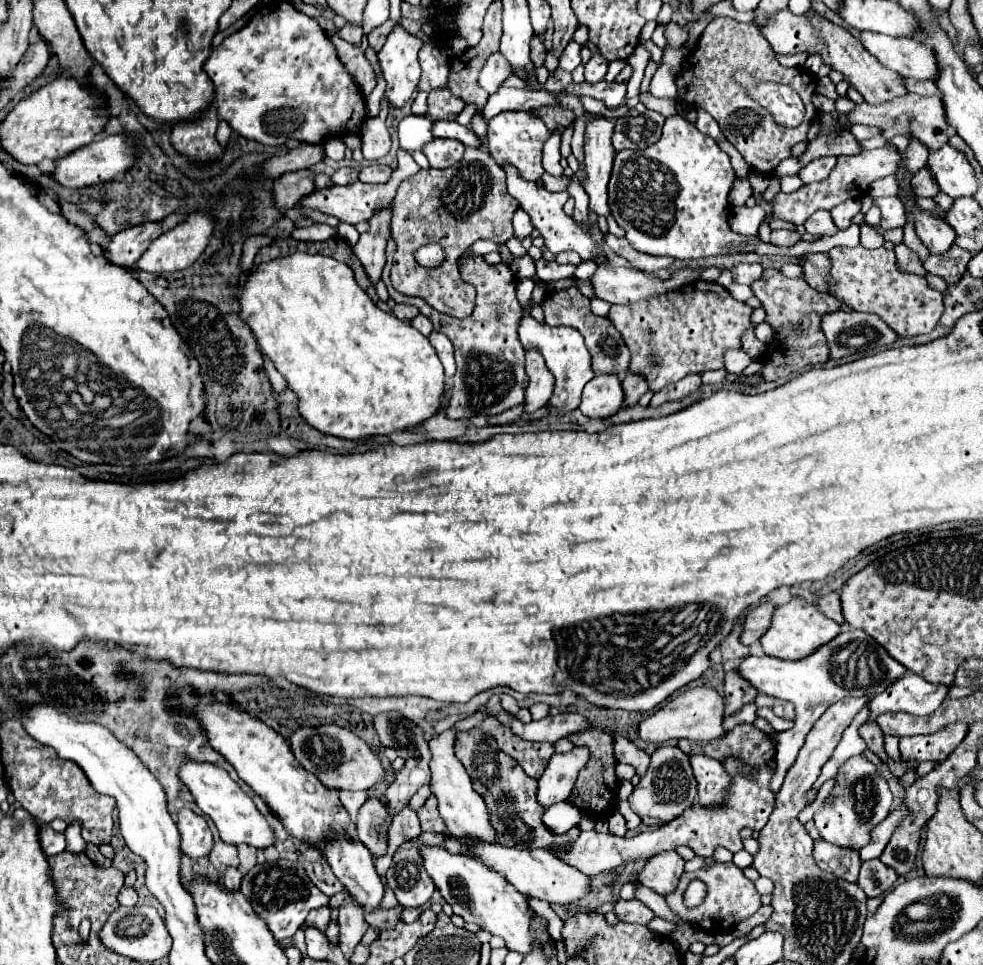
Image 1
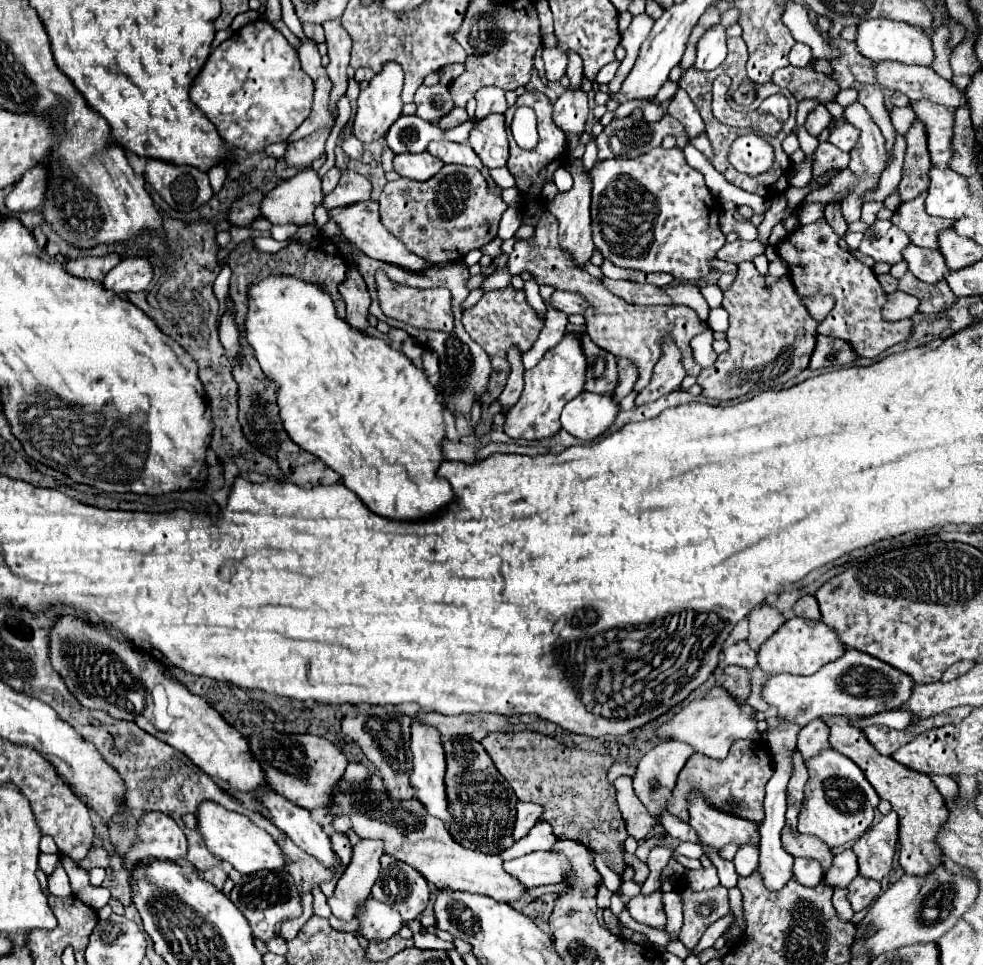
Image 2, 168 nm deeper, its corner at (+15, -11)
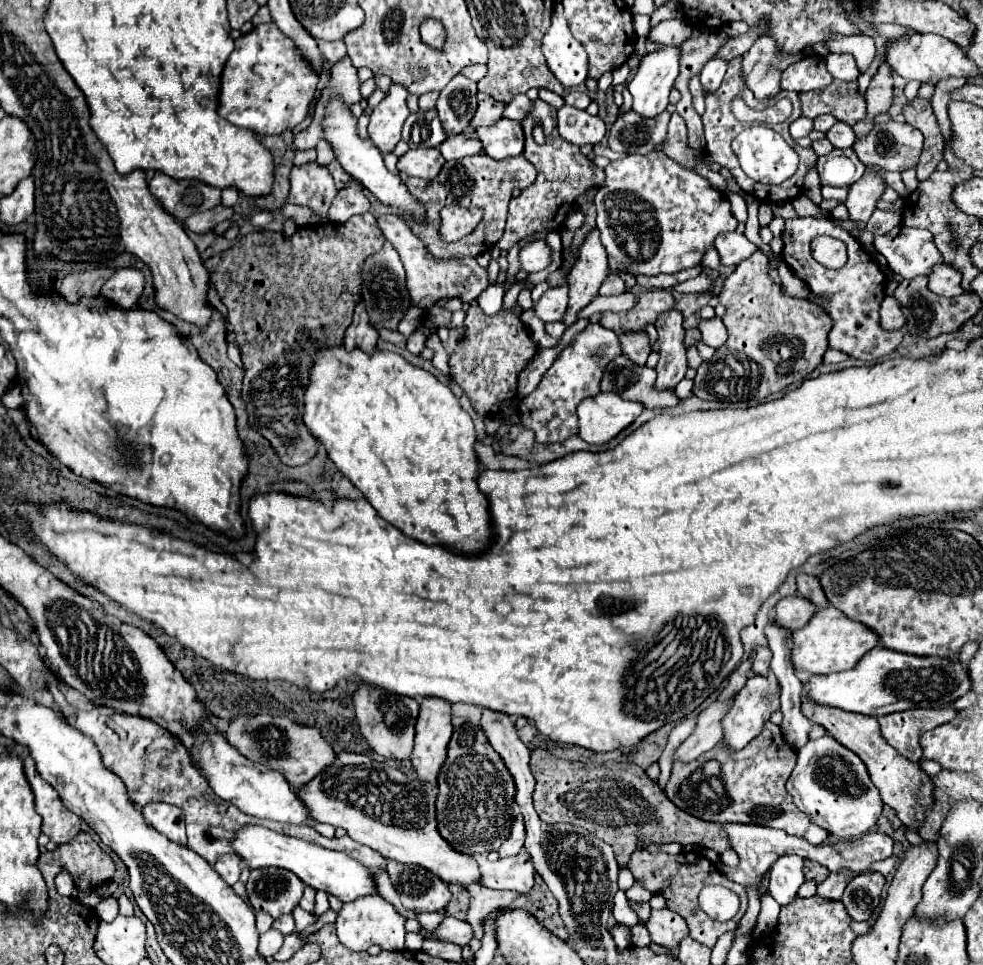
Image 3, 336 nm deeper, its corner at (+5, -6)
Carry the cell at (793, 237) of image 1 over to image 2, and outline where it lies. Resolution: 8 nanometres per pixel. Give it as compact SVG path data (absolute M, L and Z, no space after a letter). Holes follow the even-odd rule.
M735 240L731 244L725 244L717 258L719 260L727 260L727 262L743 262L743 260L753 260L755 256L761 256L765 254L765 246L759 242L759 240L753 240L753 242L745 242L745 240Z

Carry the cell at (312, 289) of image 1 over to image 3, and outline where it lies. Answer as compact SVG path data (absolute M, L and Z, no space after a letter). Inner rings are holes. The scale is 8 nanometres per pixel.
M331 347L331 349L321 349L317 353L317 361L311 369L311 383L305 393L305 417L303 417L307 429L325 445L329 459L337 465L337 469L363 493L363 497L373 505L373 509L389 521L393 527L397 527L401 533L415 541L423 541L425 545L443 545L445 549L451 549L455 553L483 553L487 545L491 545L495 531L491 525L491 515L489 515L489 501L487 495L479 491L477 487L477 477L479 477L479 457L475 453L475 443L477 443L477 433L473 427L471 417L459 407L457 397L449 391L447 385L439 383L431 373L413 367L407 363L401 355L395 355L391 351L375 351L373 355L365 355L361 349L355 349L351 353L345 351L345 347Z

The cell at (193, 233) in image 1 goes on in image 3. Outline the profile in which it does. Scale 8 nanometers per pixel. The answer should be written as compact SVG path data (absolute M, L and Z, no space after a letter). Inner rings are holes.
M119 269L101 287L101 297L119 309L133 309L143 293L143 273L137 269Z

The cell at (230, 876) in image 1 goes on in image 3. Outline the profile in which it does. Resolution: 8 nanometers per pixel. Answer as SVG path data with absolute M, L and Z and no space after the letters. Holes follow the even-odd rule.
M235 853L223 855L223 857L219 857L219 861L215 863L215 871L223 877L223 881L225 881L227 885L235 885L235 883L239 881L239 875L241 875L239 863L241 863L241 857L239 857L239 855L235 855Z

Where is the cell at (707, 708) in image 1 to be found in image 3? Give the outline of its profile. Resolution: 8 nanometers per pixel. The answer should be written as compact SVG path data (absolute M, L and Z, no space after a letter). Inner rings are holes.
M755 675L745 683L745 687L735 697L731 711L723 719L723 731L725 731L723 739L731 749L743 749L749 741L753 741L763 731L763 725L779 709L779 693L781 693L781 689L779 689L779 681L775 681L775 677Z

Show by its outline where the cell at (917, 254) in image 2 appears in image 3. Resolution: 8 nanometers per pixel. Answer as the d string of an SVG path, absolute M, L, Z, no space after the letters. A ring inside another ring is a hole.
M937 265L929 277L929 289L941 297L957 297L961 289L961 273L949 265Z

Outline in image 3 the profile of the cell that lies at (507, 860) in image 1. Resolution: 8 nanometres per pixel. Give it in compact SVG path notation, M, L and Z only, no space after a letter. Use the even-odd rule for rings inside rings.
M337 753L337 759L323 769L323 773L317 773L317 777L311 779L311 783L303 785L303 789L295 789L299 797L303 797L303 805L311 809L311 817L319 823L329 823L333 827L343 827L347 835L371 849L375 849L381 857L385 859L395 859L399 863L413 863L429 869L435 873L439 879L451 885L469 885L479 881L479 867L475 861L471 861L469 855L457 853L447 841L439 835L437 831L437 819L435 819L435 797L437 797L437 787L425 785L419 779L407 777L403 771L387 765L373 761L367 755L359 753Z

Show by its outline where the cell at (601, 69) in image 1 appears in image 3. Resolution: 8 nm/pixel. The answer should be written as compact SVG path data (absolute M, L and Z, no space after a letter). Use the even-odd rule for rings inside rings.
M563 107L557 113L557 131L559 135L573 145L597 145L603 141L607 127L599 117L579 111L575 107Z

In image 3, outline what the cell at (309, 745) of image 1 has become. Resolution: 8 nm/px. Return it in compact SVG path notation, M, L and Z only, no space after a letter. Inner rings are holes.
M271 715L233 717L229 721L225 737L231 745L235 745L235 749L239 749L239 753L243 753L243 757L283 773L287 783L295 789L309 783L317 773L321 773L327 765L335 761L333 747L321 737L319 729L297 725L287 717L271 717Z

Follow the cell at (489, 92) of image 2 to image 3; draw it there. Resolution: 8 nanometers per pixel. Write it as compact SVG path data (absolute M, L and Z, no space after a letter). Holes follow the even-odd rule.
M517 95L511 103L507 103L503 117L521 123L523 117L527 117L529 111L531 111L531 99L527 95Z

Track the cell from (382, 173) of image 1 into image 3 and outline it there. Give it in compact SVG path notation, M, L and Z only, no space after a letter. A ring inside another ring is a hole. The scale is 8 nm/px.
M351 181L345 189L337 193L337 197L331 203L331 209L327 213L329 221L343 223L353 215L363 215L369 211L369 201L363 193L363 187L357 181Z

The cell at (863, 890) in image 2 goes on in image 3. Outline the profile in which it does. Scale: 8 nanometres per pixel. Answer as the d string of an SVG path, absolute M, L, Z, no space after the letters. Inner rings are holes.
M863 873L855 877L843 893L843 905L855 921L869 921L879 905L885 877L881 873Z

